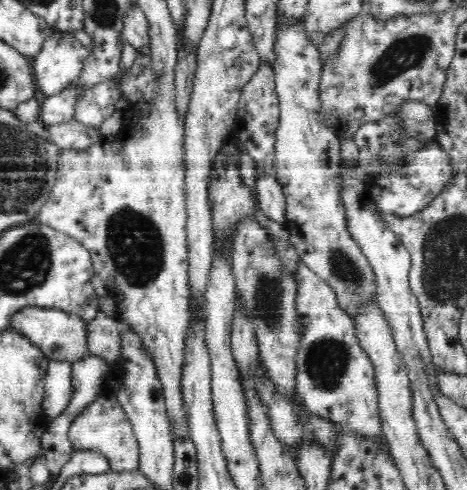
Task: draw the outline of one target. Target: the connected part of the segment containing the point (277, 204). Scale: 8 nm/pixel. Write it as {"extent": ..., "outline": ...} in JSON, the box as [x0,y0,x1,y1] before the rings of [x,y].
{"extent":[256,172,286,224],"outline":[[[256,172],[256,195],[259,208],[268,219],[276,223],[285,224],[286,202],[282,186],[273,175]]]}

